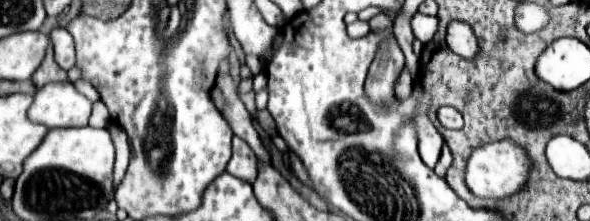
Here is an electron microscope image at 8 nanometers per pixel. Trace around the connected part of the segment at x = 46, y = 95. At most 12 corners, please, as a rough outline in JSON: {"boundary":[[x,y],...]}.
{"boundary":[[69,81],[35,93],[29,119],[85,127],[91,101]]}

